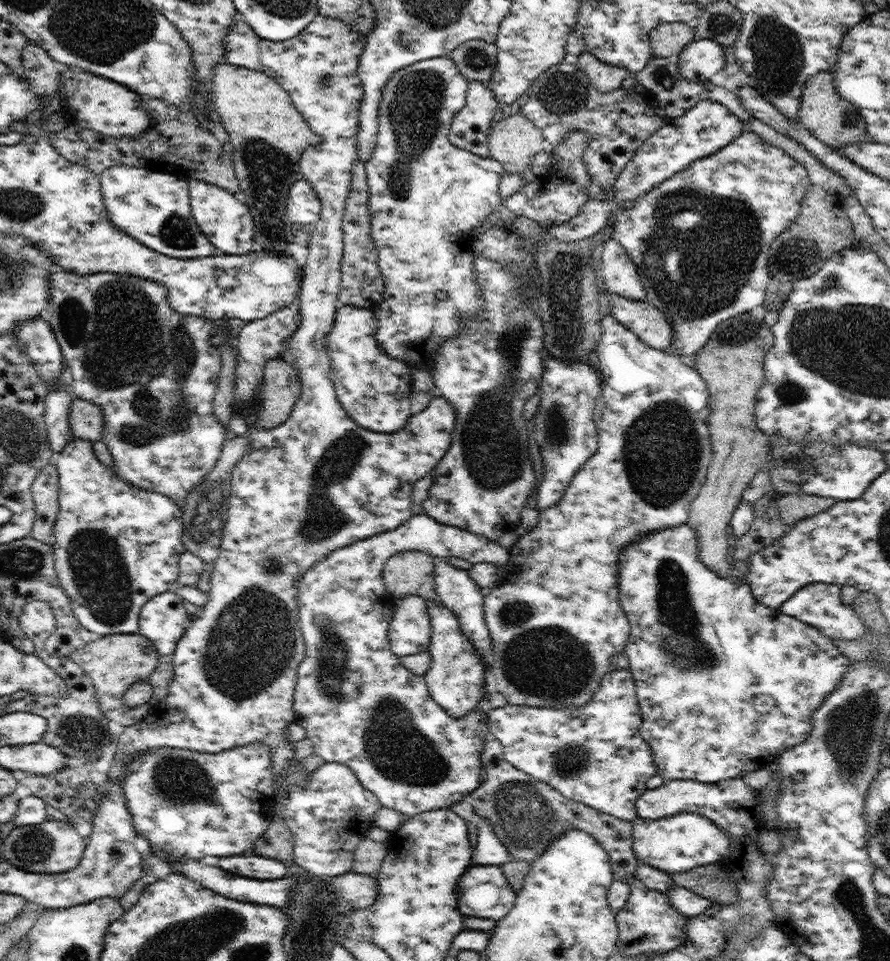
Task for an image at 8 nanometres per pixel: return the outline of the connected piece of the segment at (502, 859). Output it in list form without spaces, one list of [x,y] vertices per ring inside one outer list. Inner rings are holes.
[[[476,818],[478,822],[478,844],[474,848],[472,864],[501,866],[511,858],[507,848],[496,838],[492,823],[488,819]]]

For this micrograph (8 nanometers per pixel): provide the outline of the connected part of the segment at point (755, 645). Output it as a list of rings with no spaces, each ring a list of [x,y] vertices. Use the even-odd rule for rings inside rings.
[[[686,523],[683,525],[648,533],[639,541],[634,541],[620,553],[618,594],[622,610],[630,623],[630,636],[623,652],[629,660],[633,674],[637,701],[641,710],[642,724],[639,734],[648,743],[652,758],[658,769],[657,774],[664,782],[685,779],[704,783],[716,783],[732,778],[740,778],[747,773],[767,769],[789,748],[804,742],[811,733],[812,714],[824,699],[840,686],[843,673],[853,664],[836,646],[835,639],[822,634],[820,630],[784,614],[779,608],[773,609],[760,604],[752,594],[750,585],[734,575],[722,578],[700,562],[699,542],[696,531]]]

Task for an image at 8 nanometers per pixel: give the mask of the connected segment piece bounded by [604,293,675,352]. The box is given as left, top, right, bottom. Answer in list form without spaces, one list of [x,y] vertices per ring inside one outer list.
[[[615,293],[605,294],[604,304],[616,322],[637,334],[648,346],[666,352],[672,347],[674,330],[660,309],[645,300],[632,301]]]

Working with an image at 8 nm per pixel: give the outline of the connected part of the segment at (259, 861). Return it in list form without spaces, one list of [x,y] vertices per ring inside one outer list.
[[[249,853],[220,857],[218,867],[246,878],[272,880],[289,874],[286,866],[282,861]]]

